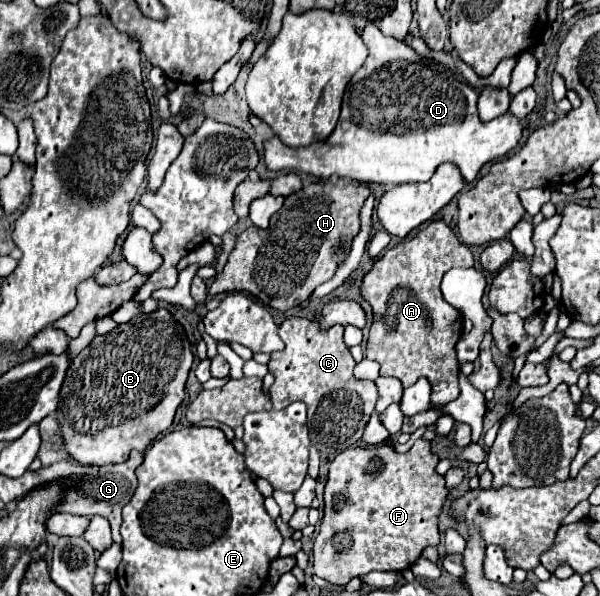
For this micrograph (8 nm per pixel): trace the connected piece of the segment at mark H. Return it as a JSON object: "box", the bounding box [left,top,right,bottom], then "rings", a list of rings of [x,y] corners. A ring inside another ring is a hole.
{"box":[209,181,369,311],"rings":[[[317,181],[289,195],[267,229],[253,225],[239,235],[223,273],[215,277],[209,293],[247,291],[279,311],[305,303],[317,285],[335,275],[343,253],[351,251],[353,237],[359,233],[359,211],[369,195],[367,185],[351,181]]]}

